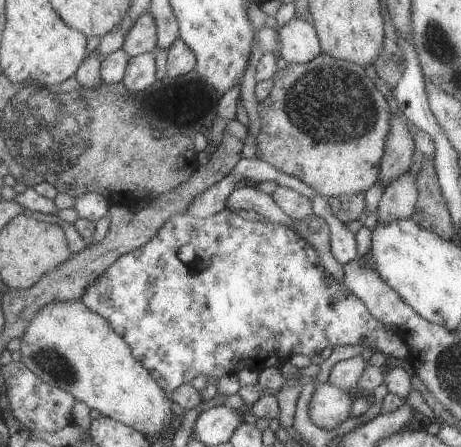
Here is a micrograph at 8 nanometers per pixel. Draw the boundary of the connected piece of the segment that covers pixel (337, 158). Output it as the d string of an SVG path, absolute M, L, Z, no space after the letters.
M319 52L302 64L286 64L272 75L269 94L257 104L260 128L256 133L257 158L277 171L295 176L325 198L366 192L378 181L380 159L389 131L386 97L363 72L363 67Z

